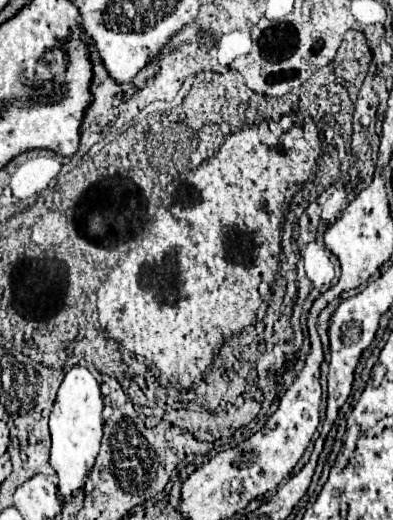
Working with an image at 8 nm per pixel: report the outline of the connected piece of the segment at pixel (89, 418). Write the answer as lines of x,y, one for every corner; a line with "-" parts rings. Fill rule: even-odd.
73,366
57,392
53,410
49,416
49,432
51,435
50,465
59,476
59,496
69,500
73,492
81,490
85,478
89,476
93,462
99,452
99,442
103,436
103,398
99,392
99,382
85,366

